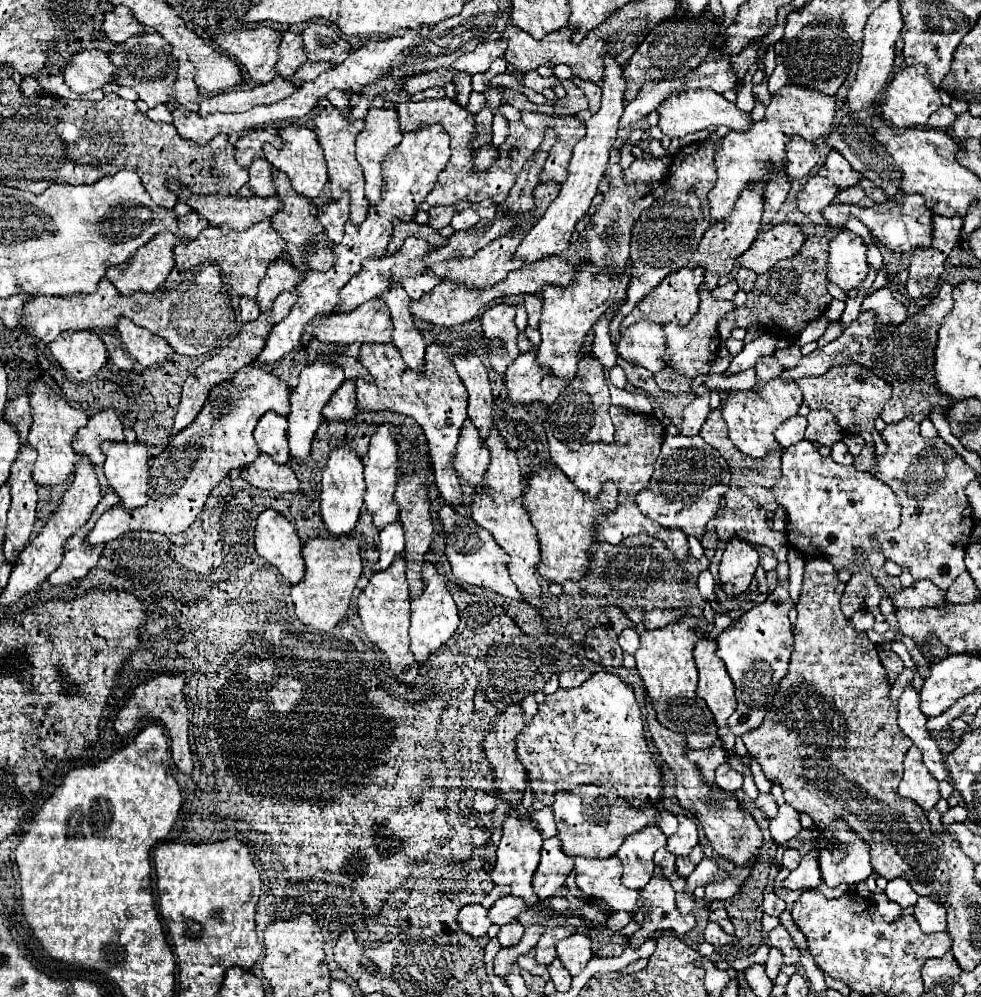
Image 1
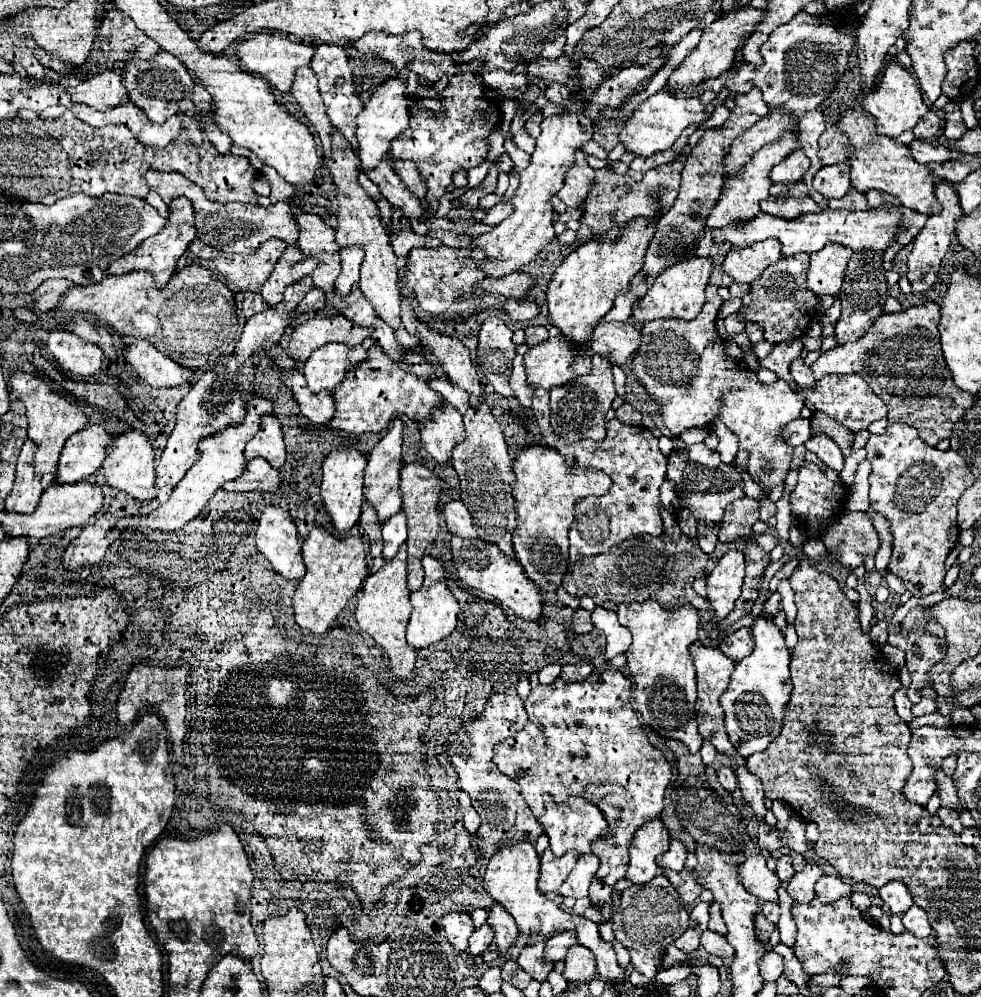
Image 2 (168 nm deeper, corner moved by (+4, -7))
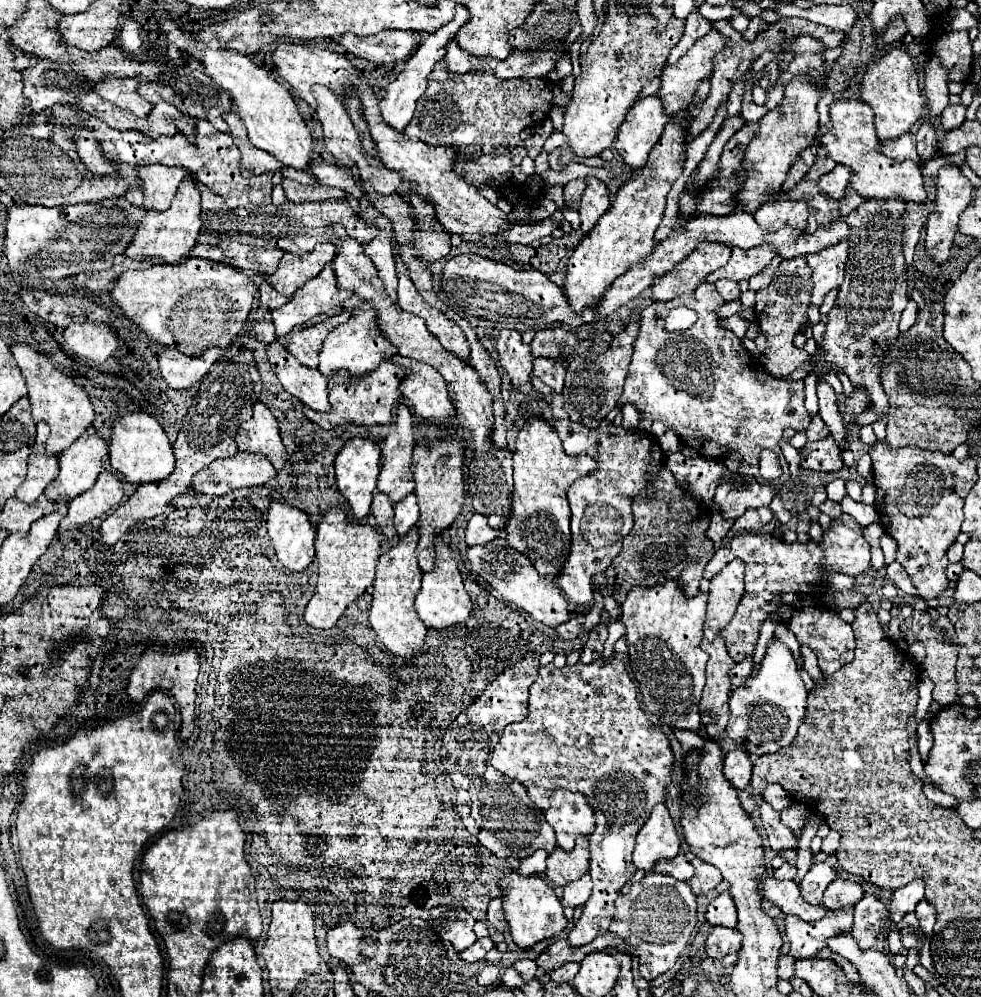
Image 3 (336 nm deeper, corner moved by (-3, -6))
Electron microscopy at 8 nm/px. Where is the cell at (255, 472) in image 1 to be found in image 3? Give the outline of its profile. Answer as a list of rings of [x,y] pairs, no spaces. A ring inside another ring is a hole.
[[[237,452],[231,458],[215,460],[209,468],[197,472],[191,488],[201,494],[227,494],[229,490],[261,486],[275,478],[275,468],[267,456],[253,452]]]

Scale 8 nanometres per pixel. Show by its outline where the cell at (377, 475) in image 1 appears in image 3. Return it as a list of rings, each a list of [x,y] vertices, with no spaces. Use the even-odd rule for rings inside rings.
[[[405,404],[397,406],[395,430],[381,440],[381,474],[377,480],[377,490],[387,494],[393,502],[403,500],[413,492],[415,480],[411,472],[413,454],[413,414]]]

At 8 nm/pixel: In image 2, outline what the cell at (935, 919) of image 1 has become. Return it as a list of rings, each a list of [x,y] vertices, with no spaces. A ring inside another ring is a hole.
[[[912,905],[912,907],[908,909],[908,913],[904,913],[902,921],[904,921],[904,927],[906,927],[912,935],[916,935],[916,937],[920,937],[920,939],[930,937],[930,935],[934,933],[934,929],[932,929],[932,925],[930,925],[930,921],[928,921],[928,917],[926,917],[926,911],[924,911],[922,907],[918,907],[918,905]]]

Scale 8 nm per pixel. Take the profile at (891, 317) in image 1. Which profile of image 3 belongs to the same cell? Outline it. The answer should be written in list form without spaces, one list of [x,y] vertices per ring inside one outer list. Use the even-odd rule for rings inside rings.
[[[911,300],[911,302],[907,304],[907,308],[903,310],[903,314],[901,314],[899,330],[901,330],[901,332],[907,332],[907,330],[915,324],[915,320],[917,320],[917,304]]]

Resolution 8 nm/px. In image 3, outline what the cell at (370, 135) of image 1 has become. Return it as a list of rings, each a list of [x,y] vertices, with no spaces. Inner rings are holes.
[[[457,6],[457,14],[455,14],[455,18],[453,18],[449,24],[445,24],[443,28],[439,28],[437,32],[429,34],[429,38],[417,48],[417,52],[413,52],[413,56],[409,58],[407,66],[399,72],[399,76],[395,78],[395,82],[391,82],[391,84],[387,86],[385,96],[383,96],[383,100],[379,102],[379,110],[381,110],[385,122],[387,122],[391,128],[395,128],[395,130],[399,130],[399,132],[405,130],[405,126],[407,126],[409,120],[413,118],[417,98],[427,90],[429,74],[433,72],[435,64],[437,64],[439,60],[445,58],[445,54],[447,54],[447,44],[455,38],[457,30],[459,30],[463,24],[467,24],[467,22],[469,22],[469,10],[467,10],[465,6]]]

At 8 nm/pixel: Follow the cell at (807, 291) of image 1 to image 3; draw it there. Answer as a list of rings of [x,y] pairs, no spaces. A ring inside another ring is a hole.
[[[797,256],[791,260],[783,260],[775,274],[773,280],[767,288],[757,292],[757,302],[755,302],[755,314],[759,328],[763,336],[767,338],[767,356],[761,356],[761,362],[765,370],[775,376],[775,378],[787,378],[795,368],[809,358],[809,354],[801,348],[793,346],[793,336],[795,332],[801,330],[801,326],[807,322],[807,308],[809,308],[809,298],[811,298],[811,272],[809,264],[805,258]]]

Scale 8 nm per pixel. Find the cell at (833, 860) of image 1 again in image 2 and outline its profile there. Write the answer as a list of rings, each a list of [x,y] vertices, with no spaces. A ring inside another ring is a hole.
[[[822,875],[815,885],[815,892],[820,901],[836,901],[852,893],[852,885],[846,885],[840,876]]]

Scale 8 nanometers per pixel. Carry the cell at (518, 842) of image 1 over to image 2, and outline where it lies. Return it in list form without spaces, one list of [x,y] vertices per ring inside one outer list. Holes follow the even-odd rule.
[[[520,841],[518,845],[502,845],[490,859],[486,875],[484,875],[484,889],[514,917],[520,933],[526,935],[554,935],[560,931],[574,931],[578,935],[578,943],[588,947],[596,955],[596,971],[604,981],[622,981],[624,971],[616,961],[616,953],[612,943],[602,941],[598,933],[598,925],[590,919],[584,919],[576,913],[562,911],[554,901],[548,901],[538,891],[538,865],[540,857],[530,841]]]

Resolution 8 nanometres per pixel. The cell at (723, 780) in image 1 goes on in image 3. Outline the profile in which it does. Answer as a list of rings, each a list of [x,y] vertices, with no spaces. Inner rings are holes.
[[[733,750],[725,754],[725,778],[735,788],[745,788],[751,782],[751,756],[745,750]]]

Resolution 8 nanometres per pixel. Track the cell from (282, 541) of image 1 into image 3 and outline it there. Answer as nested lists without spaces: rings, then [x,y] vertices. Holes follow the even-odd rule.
[[[273,502],[269,506],[269,538],[275,546],[279,562],[293,572],[305,570],[314,561],[316,528],[309,516],[295,506],[281,502]]]

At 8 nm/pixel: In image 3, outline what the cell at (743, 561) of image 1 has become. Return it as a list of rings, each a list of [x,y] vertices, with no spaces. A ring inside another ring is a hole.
[[[741,560],[729,562],[717,576],[711,578],[711,590],[707,600],[707,620],[703,624],[705,638],[715,640],[715,636],[729,624],[737,604],[743,596],[743,564]]]

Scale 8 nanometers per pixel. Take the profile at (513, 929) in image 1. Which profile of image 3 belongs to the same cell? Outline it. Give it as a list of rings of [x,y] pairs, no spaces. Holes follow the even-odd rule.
[[[493,898],[489,902],[489,908],[487,908],[487,922],[497,928],[499,932],[505,932],[507,930],[507,920],[505,920],[505,914],[503,914],[503,900],[501,898]]]

